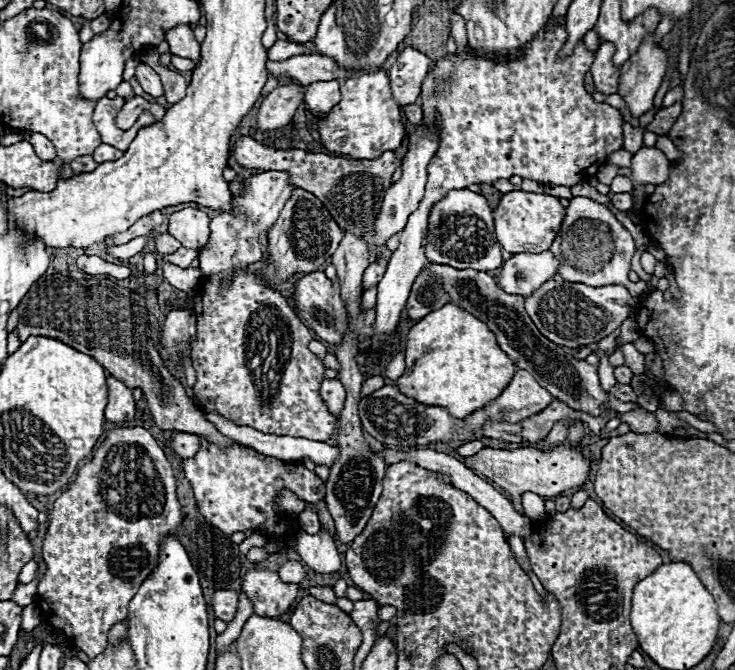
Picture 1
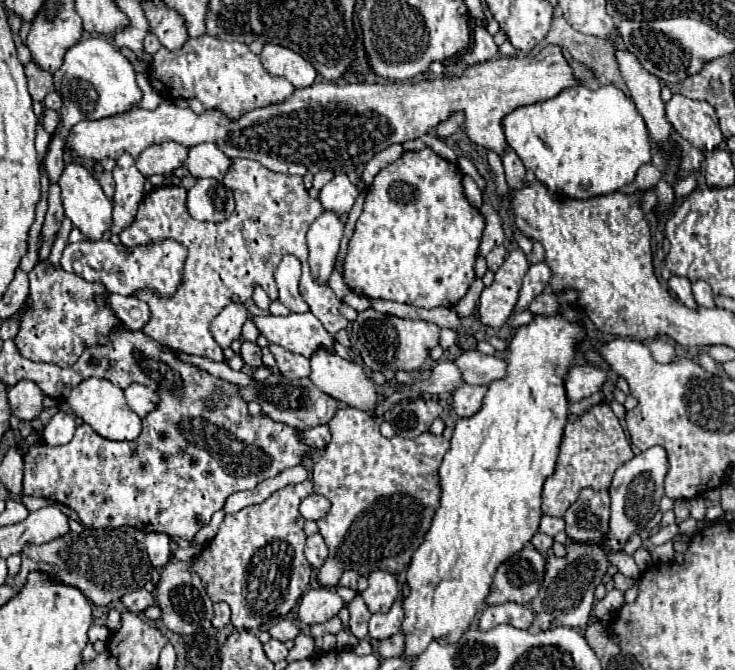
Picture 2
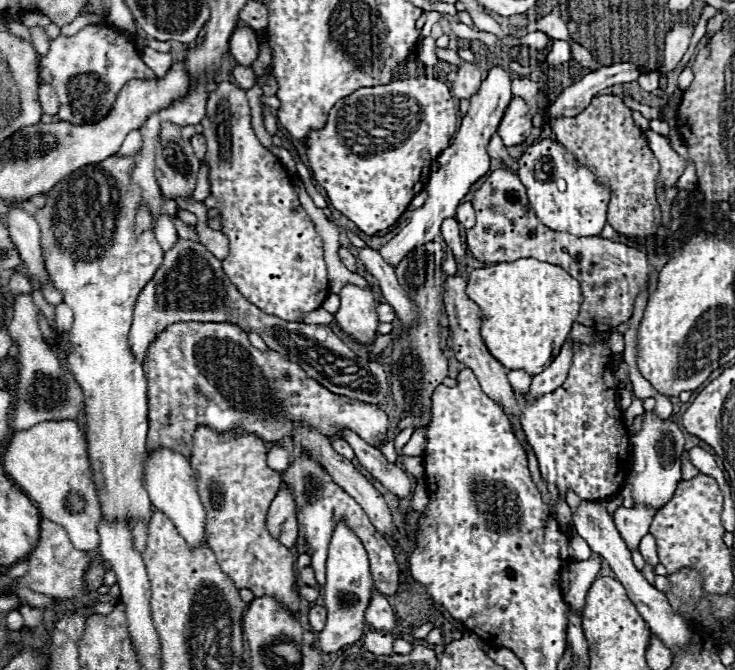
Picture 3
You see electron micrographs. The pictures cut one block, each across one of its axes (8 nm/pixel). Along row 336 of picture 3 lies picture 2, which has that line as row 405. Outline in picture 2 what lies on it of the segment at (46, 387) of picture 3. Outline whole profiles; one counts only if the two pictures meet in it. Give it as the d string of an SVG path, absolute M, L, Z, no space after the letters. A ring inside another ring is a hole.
M20 380L12 388L8 388L8 400L12 414L16 414L20 420L32 420L44 408L44 392L32 380Z

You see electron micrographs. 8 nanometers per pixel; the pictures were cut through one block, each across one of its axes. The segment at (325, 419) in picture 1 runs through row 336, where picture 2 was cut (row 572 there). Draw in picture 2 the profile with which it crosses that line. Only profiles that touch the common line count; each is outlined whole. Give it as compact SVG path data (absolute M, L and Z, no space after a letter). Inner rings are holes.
M306 480L274 492L262 504L228 514L220 524L218 534L192 562L210 600L226 602L230 606L232 624L238 630L258 630L264 624L286 616L308 588L312 566L304 556L306 534L298 506L312 492L312 482Z

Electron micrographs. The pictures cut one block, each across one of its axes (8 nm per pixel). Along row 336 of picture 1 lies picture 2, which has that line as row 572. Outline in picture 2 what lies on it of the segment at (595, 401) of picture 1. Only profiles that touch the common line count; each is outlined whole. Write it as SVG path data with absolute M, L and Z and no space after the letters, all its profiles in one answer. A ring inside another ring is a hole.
M532 544L524 546L520 552L510 556L500 564L488 604L518 602L528 606L530 600L542 588L542 576L546 572L546 556L538 552Z

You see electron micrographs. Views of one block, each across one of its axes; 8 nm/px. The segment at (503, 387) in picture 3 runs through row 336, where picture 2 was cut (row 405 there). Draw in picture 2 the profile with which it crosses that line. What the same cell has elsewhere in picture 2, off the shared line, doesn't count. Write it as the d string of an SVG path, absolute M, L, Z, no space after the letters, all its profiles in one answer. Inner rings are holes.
M464 384L452 392L452 408L460 418L468 418L480 410L486 392L488 392L488 386Z

